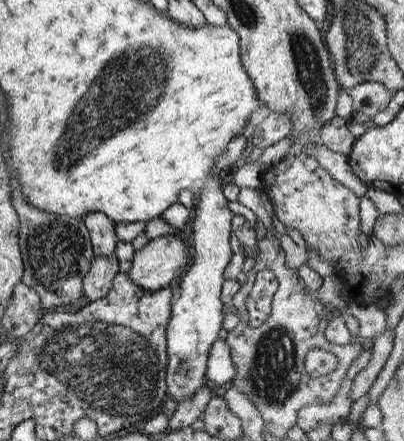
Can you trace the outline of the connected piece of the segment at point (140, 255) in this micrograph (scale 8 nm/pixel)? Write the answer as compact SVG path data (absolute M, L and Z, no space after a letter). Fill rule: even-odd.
M178 233L149 240L141 249L134 251L131 268L127 272L129 279L150 292L166 287L173 290L174 283L188 267L187 257L190 255L191 243L189 245L187 247L187 243L179 238Z

